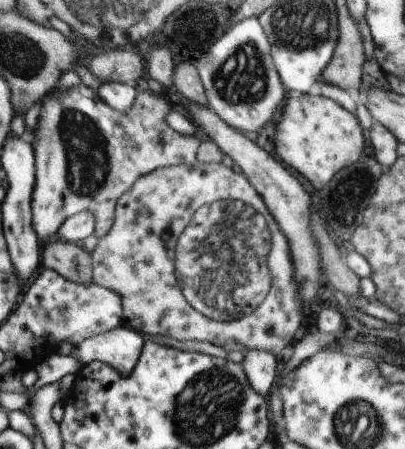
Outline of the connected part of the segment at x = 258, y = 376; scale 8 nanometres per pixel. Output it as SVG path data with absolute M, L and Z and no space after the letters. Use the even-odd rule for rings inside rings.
M250 349L242 352L242 354L244 356L240 364L249 384L261 395L268 394L276 366L274 354L258 349Z

